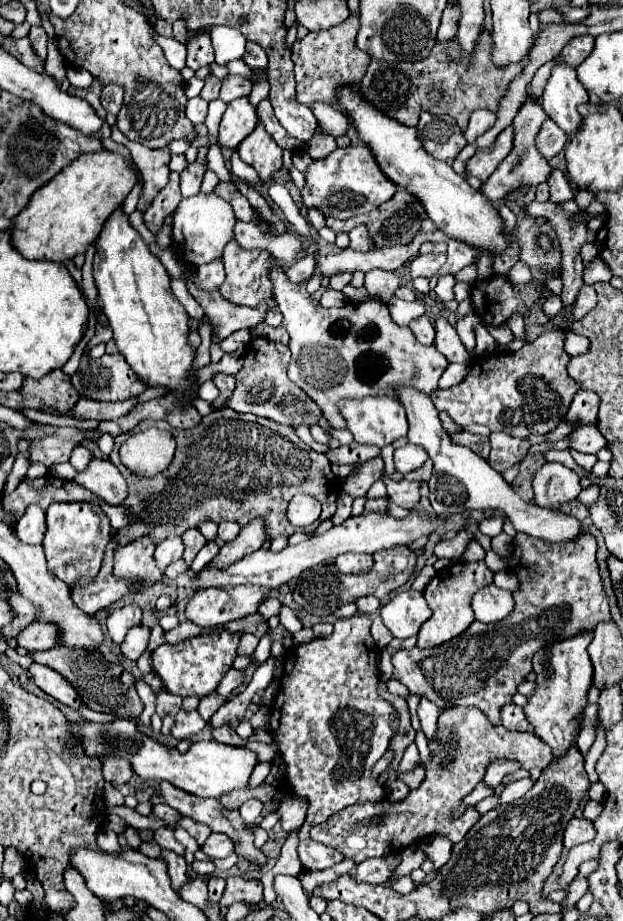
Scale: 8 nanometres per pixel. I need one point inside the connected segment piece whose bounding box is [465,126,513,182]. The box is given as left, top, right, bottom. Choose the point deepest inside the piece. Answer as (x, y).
(481, 166)

